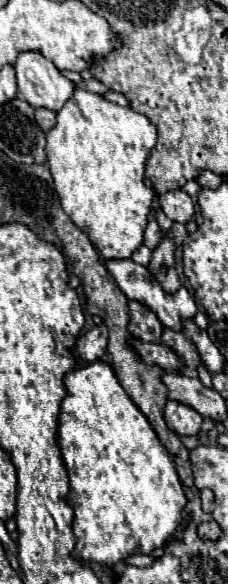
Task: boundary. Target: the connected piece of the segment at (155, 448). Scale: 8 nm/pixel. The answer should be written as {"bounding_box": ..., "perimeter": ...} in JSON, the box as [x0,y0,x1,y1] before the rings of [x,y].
{"bounding_box":[57,360,187,566],"perimeter":[[[95,360],[89,366],[83,366],[83,368],[77,368],[77,370],[69,372],[65,376],[65,388],[67,388],[67,396],[61,402],[57,444],[59,444],[61,458],[63,458],[63,464],[67,468],[67,476],[69,476],[69,492],[79,492],[79,522],[77,522],[77,516],[75,516],[75,524],[73,524],[75,528],[79,526],[79,530],[77,530],[79,542],[73,548],[73,558],[75,560],[83,560],[83,562],[97,562],[97,564],[103,564],[103,566],[115,566],[117,562],[121,562],[121,560],[125,560],[125,558],[129,558],[133,554],[151,554],[155,548],[161,548],[169,540],[169,536],[173,536],[173,532],[177,530],[177,526],[179,526],[179,522],[183,518],[181,516],[183,508],[187,504],[187,496],[183,492],[183,484],[181,484],[181,480],[177,476],[177,470],[175,470],[175,464],[173,464],[171,456],[161,446],[161,442],[159,442],[155,430],[151,428],[151,424],[147,422],[147,418],[141,414],[141,410],[133,404],[133,400],[121,388],[119,380],[115,378],[115,372],[113,372],[113,368],[109,364],[105,364],[101,360]]]}

